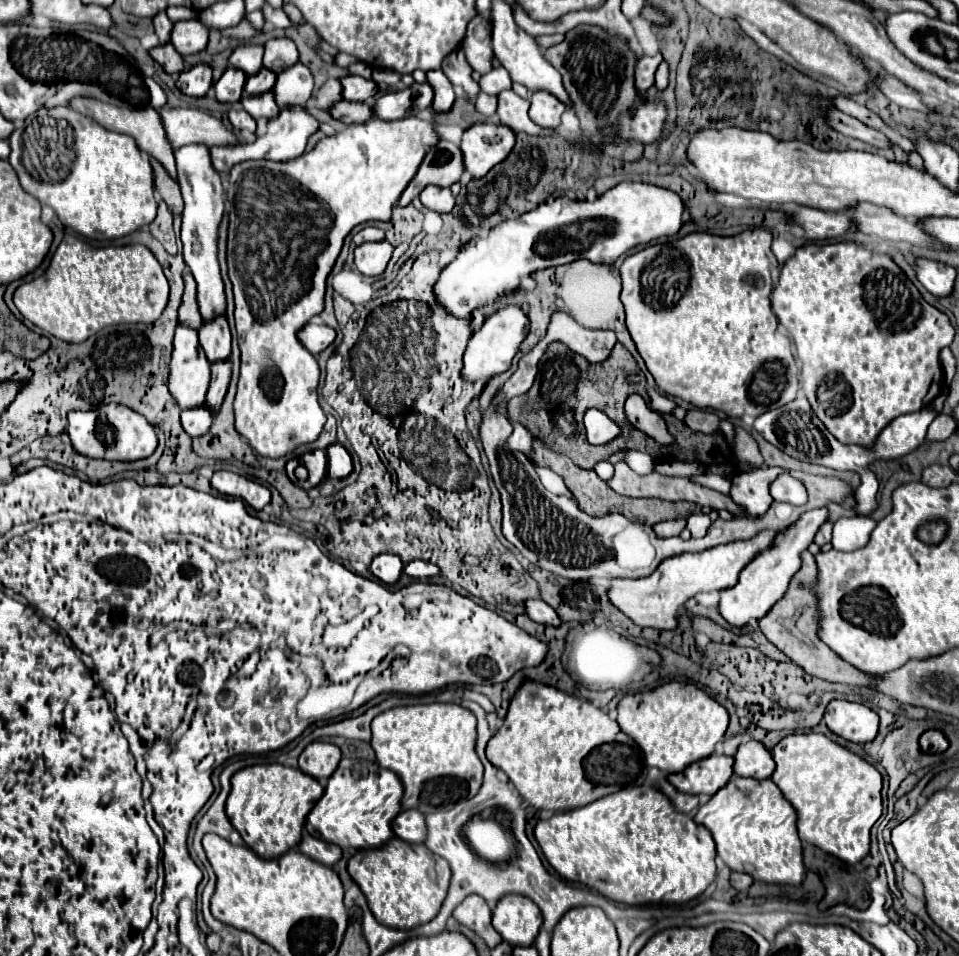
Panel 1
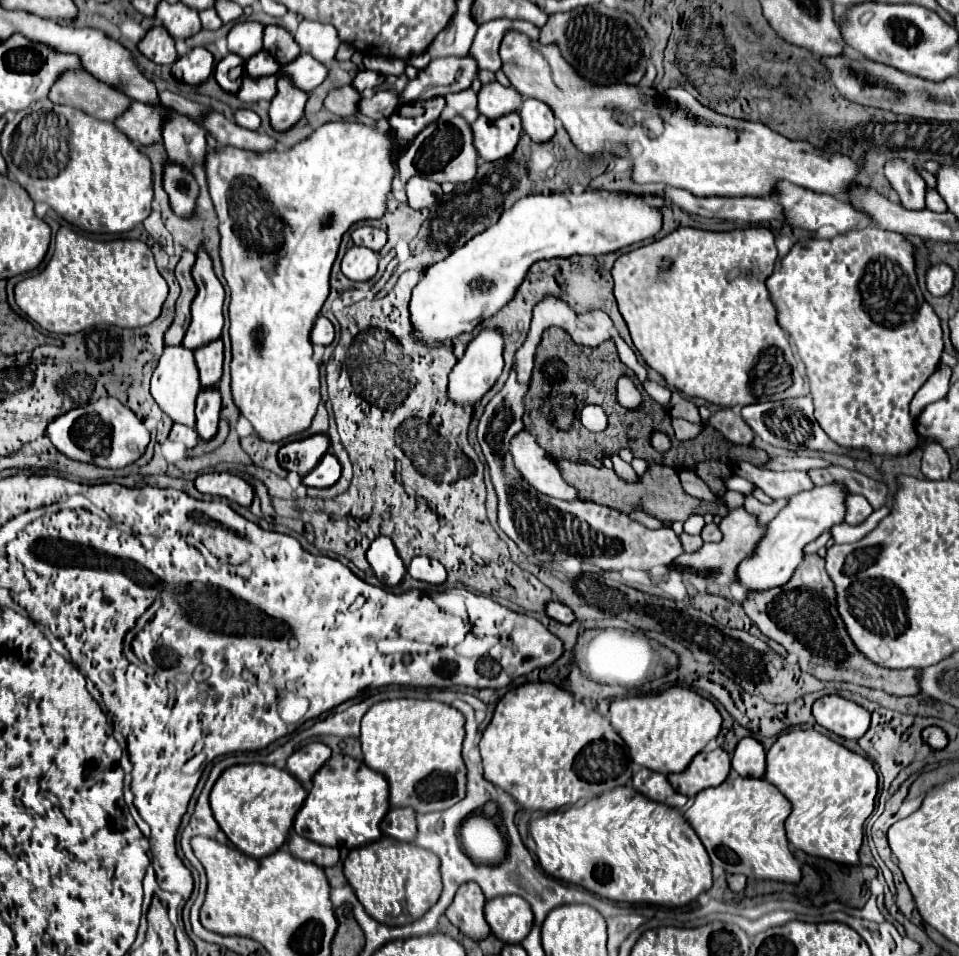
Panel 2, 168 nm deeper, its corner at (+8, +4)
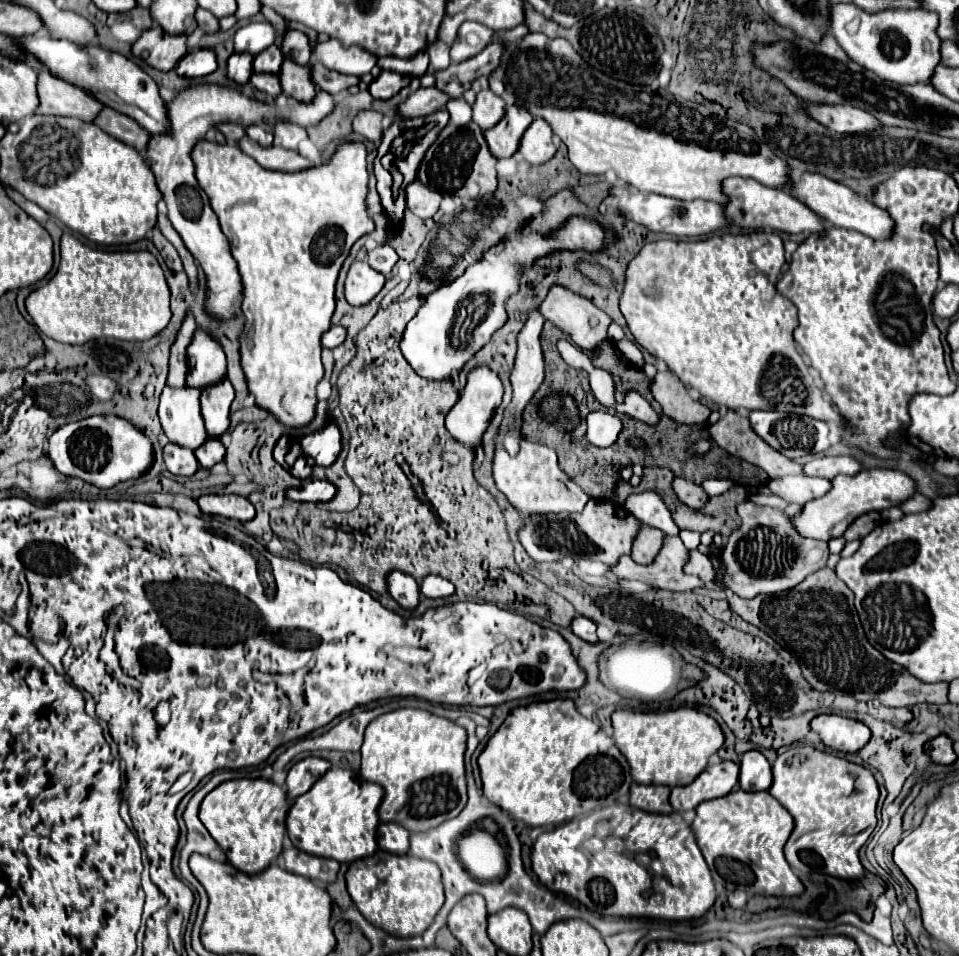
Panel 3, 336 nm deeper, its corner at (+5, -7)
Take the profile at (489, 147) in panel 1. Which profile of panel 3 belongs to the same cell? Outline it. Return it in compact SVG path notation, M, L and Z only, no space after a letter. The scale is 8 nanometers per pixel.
M509 106L505 118L491 130L483 132L491 154L497 158L511 158L517 152L521 136L531 122L533 118L525 108Z

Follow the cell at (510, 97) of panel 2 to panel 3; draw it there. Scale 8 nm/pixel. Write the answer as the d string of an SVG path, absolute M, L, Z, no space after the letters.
M485 90L477 94L477 100L473 104L473 120L479 124L481 130L489 130L495 124L499 124L505 112L507 112L505 100L495 92Z

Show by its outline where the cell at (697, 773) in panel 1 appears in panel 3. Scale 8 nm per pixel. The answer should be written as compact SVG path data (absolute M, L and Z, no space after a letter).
M721 762L707 766L691 784L675 786L671 790L671 804L677 812L697 808L697 804L725 796L737 784L739 766L735 762Z

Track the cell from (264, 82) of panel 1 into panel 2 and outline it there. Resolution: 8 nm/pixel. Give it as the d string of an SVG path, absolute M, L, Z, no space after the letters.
M258 51L254 57L250 57L246 61L246 73L250 77L264 77L264 75L276 75L280 71L278 61L274 61L274 57L270 57L270 53L266 51Z

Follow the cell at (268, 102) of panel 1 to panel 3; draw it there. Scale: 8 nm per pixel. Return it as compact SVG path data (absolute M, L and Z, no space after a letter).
M253 74L249 80L251 88L261 90L273 98L277 98L281 94L281 84L279 84L279 76L261 76L261 74Z

